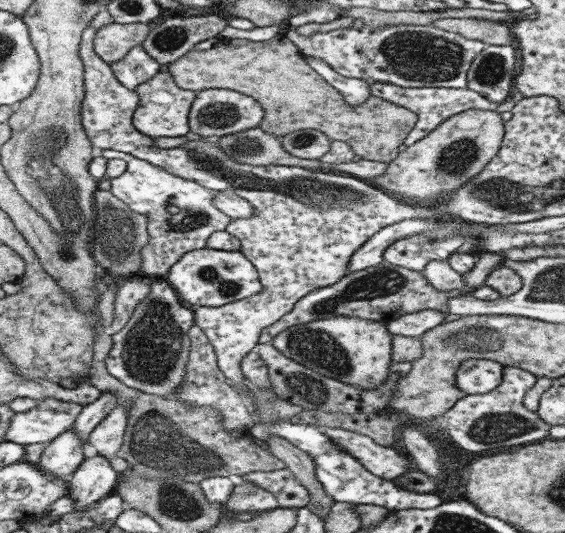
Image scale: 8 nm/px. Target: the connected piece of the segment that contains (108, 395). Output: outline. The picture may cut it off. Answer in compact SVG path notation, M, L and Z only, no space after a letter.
M101 392L101 396L85 405L76 418L74 429L83 441L83 461L90 459L88 455L85 456L84 447L89 441L91 431L117 406L118 398L114 392Z

